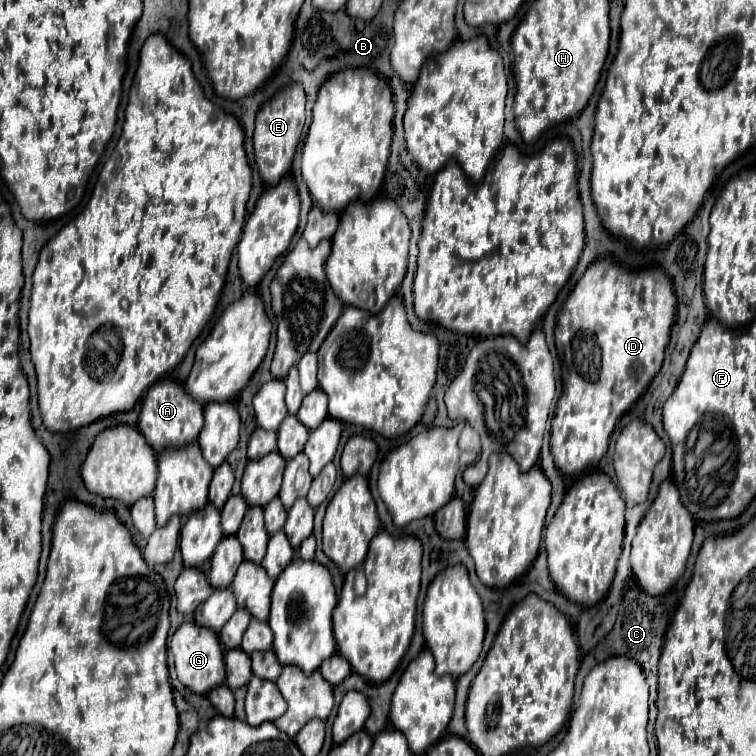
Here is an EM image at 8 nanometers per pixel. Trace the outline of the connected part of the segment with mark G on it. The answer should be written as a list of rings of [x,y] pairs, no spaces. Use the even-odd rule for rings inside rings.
[[[186,622],[172,636],[170,650],[172,650],[172,656],[174,656],[178,680],[190,692],[200,694],[200,696],[206,696],[208,690],[212,690],[212,686],[224,684],[224,678],[226,678],[226,670],[224,670],[224,650],[220,646],[218,636],[212,630],[202,628],[198,624],[194,624],[194,622]]]

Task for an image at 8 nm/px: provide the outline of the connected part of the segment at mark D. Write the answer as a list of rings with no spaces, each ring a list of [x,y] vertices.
[[[600,258],[578,280],[556,320],[556,350],[562,362],[564,388],[552,418],[550,450],[562,476],[576,478],[596,466],[606,454],[616,422],[644,394],[664,362],[674,316],[676,294],[672,282],[668,282],[668,276],[660,268],[630,272],[610,258]]]

